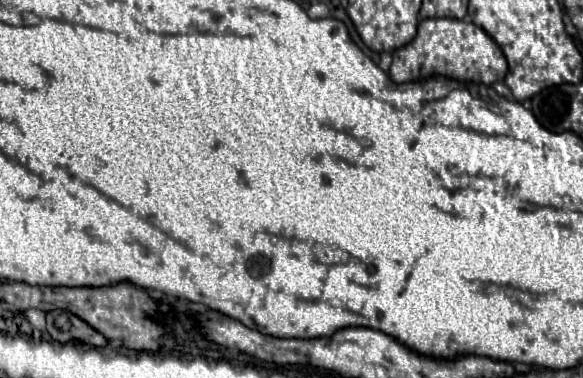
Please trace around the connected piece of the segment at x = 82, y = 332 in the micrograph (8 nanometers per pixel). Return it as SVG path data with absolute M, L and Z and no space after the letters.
M48 317L48 333L52 335L52 339L58 339L62 343L68 343L68 341L82 341L86 345L92 345L92 347L104 347L108 341L104 339L104 335L100 335L94 327L90 327L88 323L84 323L80 317L70 317L72 319L72 327L66 331L66 333L58 333L54 327L52 327L52 317Z

